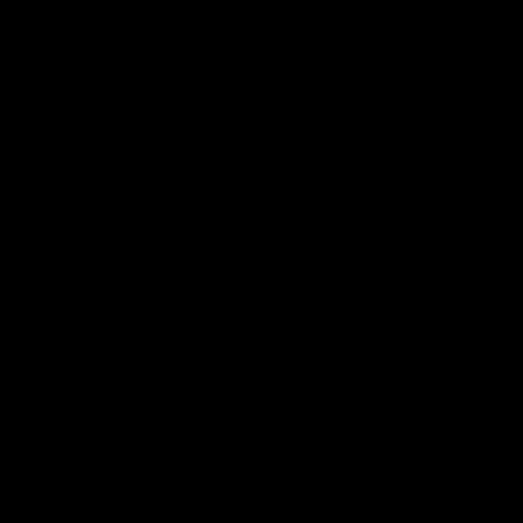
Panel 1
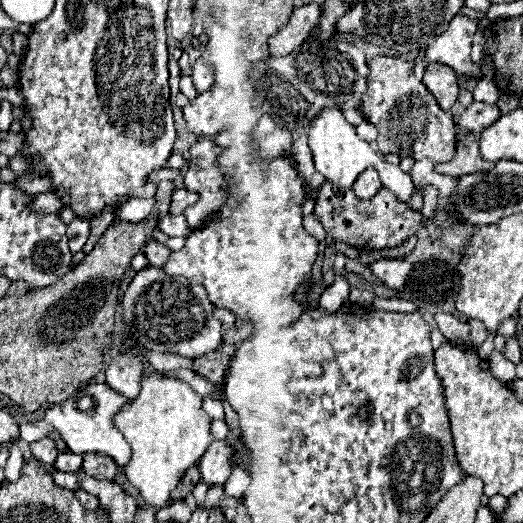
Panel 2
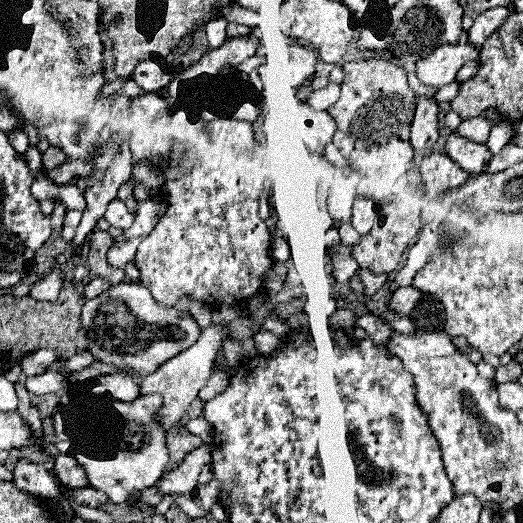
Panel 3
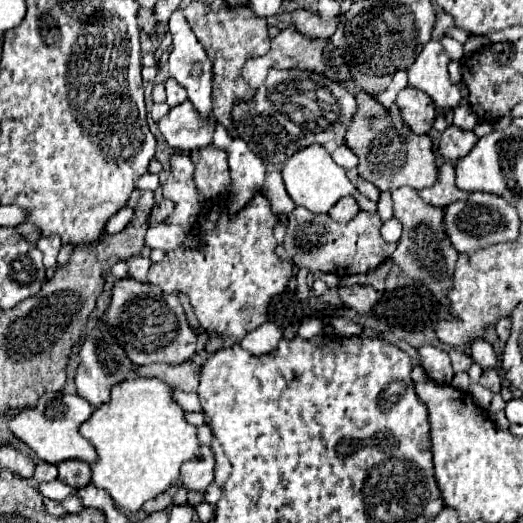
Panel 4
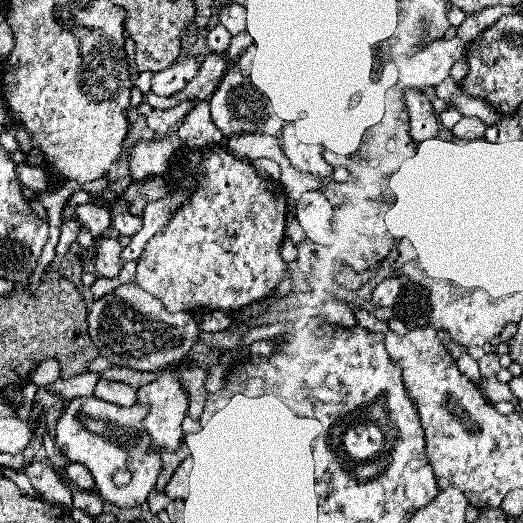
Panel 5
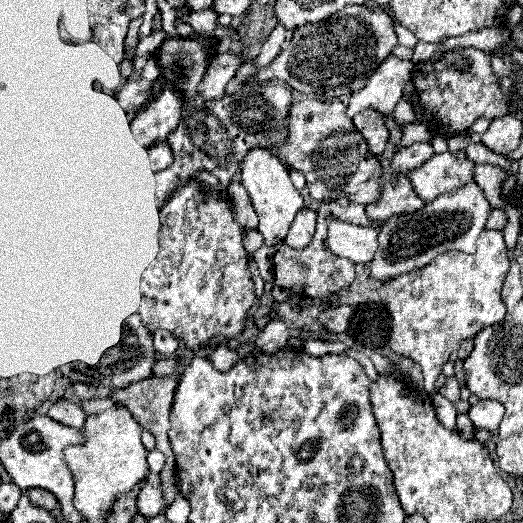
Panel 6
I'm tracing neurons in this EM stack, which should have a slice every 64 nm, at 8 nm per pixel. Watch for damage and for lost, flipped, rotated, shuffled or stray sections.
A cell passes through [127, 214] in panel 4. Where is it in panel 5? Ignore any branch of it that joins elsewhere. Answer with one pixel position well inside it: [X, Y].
[97, 219]

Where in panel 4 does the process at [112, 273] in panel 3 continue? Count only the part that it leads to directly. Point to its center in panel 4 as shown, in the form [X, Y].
[138, 268]

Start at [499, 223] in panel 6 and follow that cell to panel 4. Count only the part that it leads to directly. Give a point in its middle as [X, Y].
[500, 164]

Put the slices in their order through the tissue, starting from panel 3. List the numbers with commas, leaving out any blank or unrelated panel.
3, 5, 6, 2, 4

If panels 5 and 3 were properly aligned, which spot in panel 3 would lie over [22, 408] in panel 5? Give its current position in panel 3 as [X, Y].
[8, 405]

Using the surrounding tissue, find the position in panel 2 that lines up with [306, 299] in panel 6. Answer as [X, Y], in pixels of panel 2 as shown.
[370, 254]

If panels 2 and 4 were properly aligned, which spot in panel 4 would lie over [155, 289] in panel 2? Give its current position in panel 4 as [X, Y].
[131, 298]

